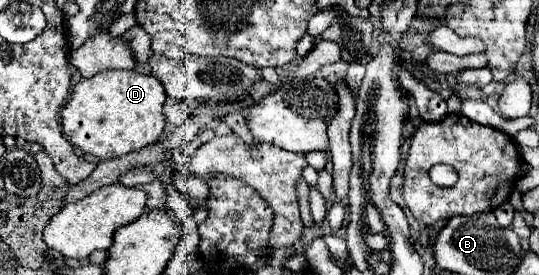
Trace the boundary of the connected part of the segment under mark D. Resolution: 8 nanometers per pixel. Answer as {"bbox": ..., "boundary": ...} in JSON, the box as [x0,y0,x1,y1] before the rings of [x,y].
{"bbox":[61,70,165,160],"boundary":[[[107,70],[91,78],[81,78],[61,108],[61,126],[71,144],[99,160],[113,160],[137,152],[159,140],[165,128],[163,84],[137,70]]]}

